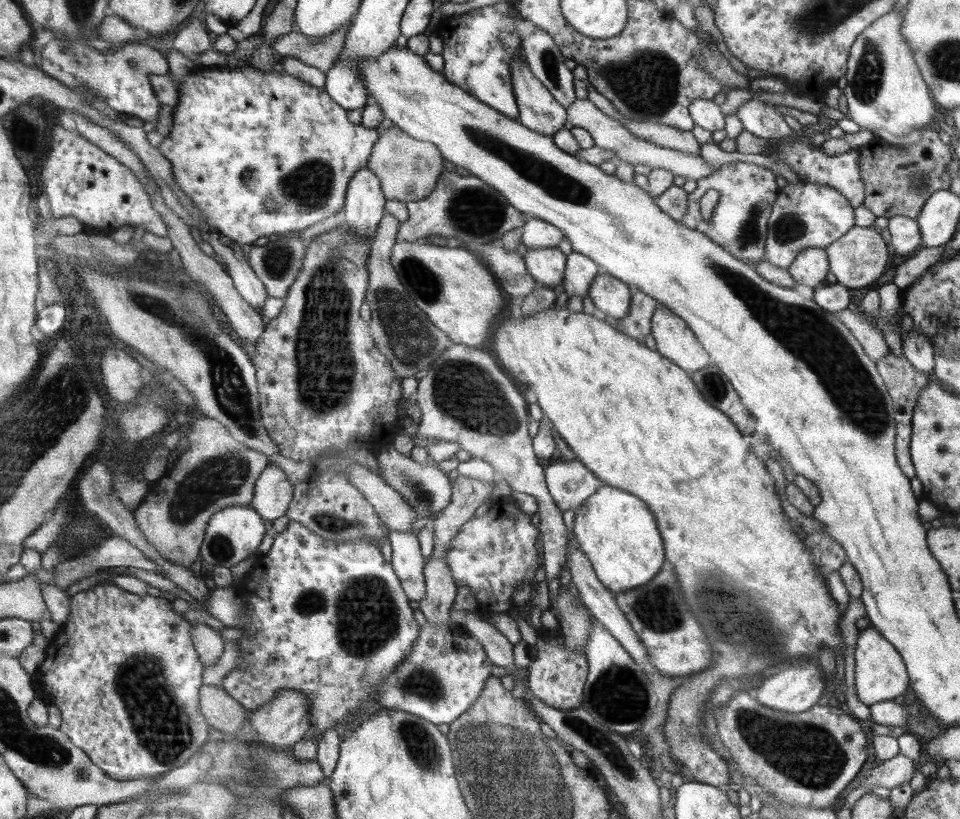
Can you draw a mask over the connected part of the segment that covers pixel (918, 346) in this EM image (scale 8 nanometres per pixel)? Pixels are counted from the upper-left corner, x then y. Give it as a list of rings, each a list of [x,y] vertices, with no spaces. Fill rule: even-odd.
[[[915,328],[902,335],[903,354],[912,363],[912,366],[924,374],[930,374],[935,365],[936,348],[921,332]]]

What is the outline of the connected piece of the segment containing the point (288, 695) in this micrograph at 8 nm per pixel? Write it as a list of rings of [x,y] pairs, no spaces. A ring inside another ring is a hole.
[[[281,688],[281,692],[277,692],[277,695],[270,702],[249,713],[250,724],[256,732],[254,742],[266,747],[276,748],[276,751],[280,748],[294,747],[296,742],[310,735],[309,704],[312,704],[312,702],[309,702],[303,692],[291,690],[291,688]]]

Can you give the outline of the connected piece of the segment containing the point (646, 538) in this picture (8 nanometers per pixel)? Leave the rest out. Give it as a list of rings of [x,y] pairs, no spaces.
[[[604,483],[582,503],[575,515],[572,534],[590,560],[598,580],[614,594],[650,582],[667,564],[656,520],[638,496]]]

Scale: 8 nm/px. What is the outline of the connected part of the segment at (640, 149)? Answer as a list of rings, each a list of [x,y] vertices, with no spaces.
[[[590,99],[576,100],[567,108],[567,119],[573,126],[587,130],[596,146],[606,150],[613,150],[615,156],[625,163],[632,165],[645,164],[652,169],[666,169],[674,176],[683,176],[687,180],[698,180],[712,174],[720,166],[708,164],[699,154],[690,154],[689,152],[680,152],[673,148],[666,148],[652,144],[643,138],[634,136],[621,122],[610,118],[604,111],[601,111]]]

